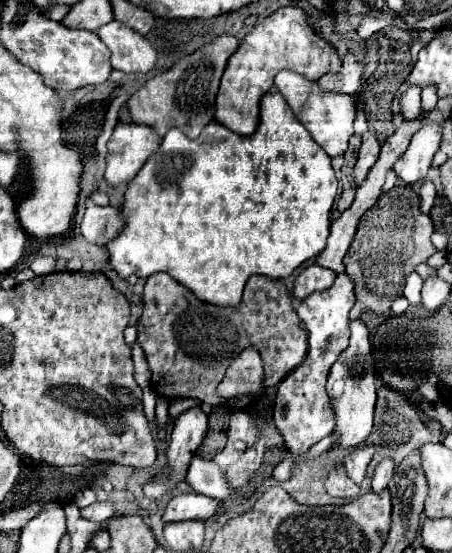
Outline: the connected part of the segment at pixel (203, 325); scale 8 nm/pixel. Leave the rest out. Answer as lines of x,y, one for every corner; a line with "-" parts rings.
159,272
147,278
143,306
137,342
143,346
153,372
151,386
163,398
197,398
209,406
229,404
241,408
257,396
225,400
215,392
233,354
237,356
249,344
255,346
265,364
265,386
279,384
307,354
307,332
297,320
285,284
267,276
249,278
237,308
219,308
201,302
189,288
177,284
169,274

